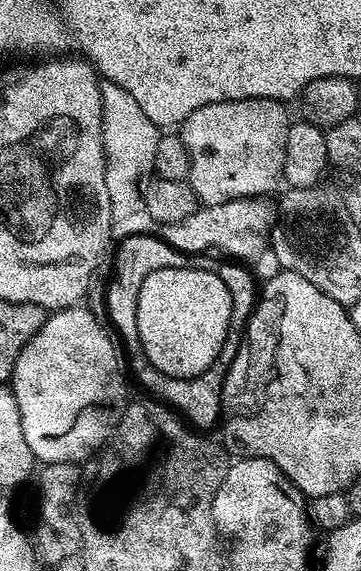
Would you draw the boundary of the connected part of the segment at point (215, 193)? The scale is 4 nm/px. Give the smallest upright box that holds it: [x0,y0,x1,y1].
[178,98,290,206]

